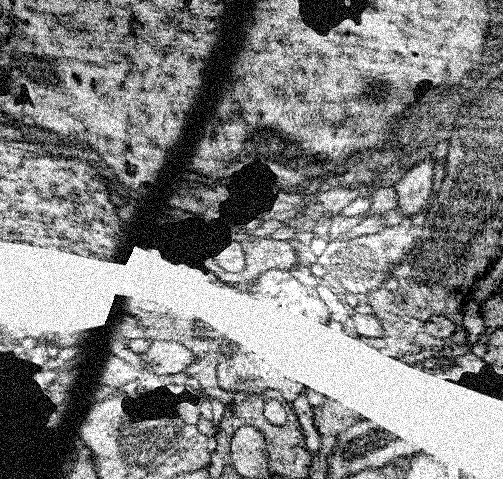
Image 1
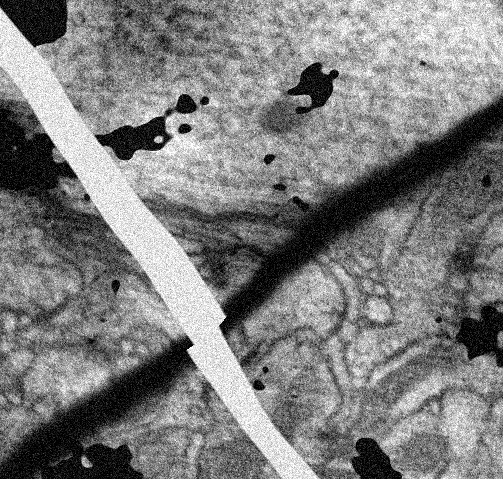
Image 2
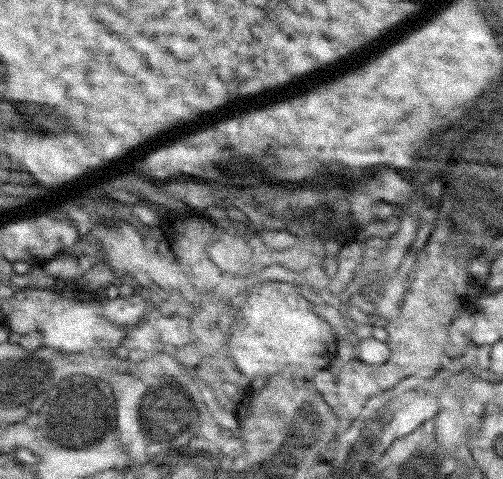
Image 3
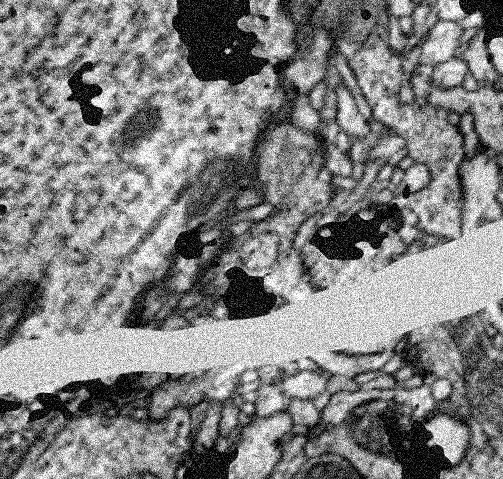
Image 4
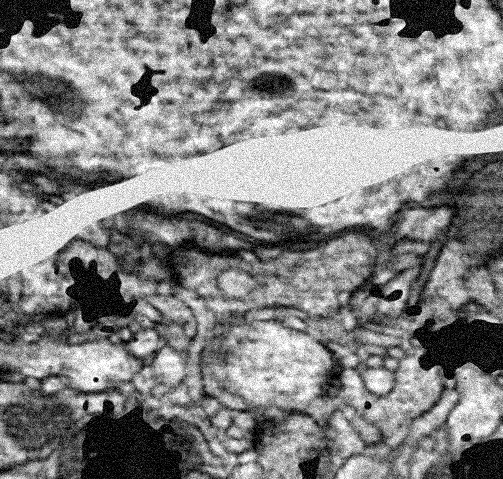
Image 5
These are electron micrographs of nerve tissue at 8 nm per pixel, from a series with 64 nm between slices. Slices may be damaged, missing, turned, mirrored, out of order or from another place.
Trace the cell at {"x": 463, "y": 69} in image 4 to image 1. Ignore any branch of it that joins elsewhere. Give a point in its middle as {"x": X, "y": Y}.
{"x": 497, "y": 311}

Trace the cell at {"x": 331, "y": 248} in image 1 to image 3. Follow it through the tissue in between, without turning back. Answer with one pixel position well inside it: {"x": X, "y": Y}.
{"x": 379, "y": 291}

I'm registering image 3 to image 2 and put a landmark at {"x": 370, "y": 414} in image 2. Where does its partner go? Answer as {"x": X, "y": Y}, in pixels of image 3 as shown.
{"x": 367, "y": 437}

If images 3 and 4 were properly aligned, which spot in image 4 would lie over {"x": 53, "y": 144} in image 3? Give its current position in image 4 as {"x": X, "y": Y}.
{"x": 29, "y": 325}

